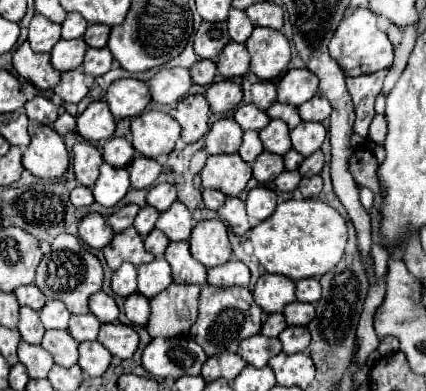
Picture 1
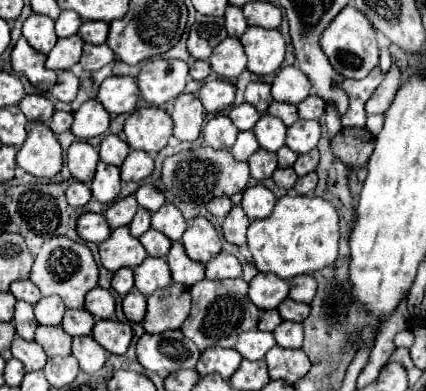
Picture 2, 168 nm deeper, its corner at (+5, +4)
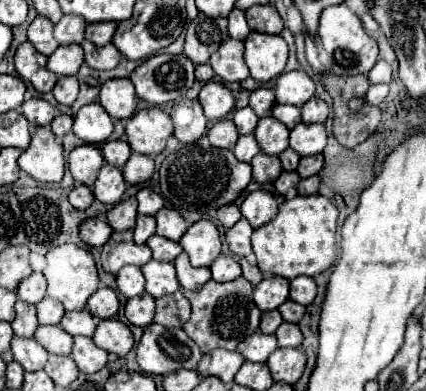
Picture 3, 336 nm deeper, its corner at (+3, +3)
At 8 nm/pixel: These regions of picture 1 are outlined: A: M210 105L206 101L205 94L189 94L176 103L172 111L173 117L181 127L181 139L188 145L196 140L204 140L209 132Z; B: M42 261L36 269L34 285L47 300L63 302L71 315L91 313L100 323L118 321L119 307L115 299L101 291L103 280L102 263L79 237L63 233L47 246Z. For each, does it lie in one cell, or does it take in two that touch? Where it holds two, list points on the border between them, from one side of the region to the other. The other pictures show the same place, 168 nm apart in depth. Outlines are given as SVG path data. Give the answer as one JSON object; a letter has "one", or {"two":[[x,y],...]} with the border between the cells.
{"A":"one","B":{"two":[[100,291],[94,292],[88,299],[90,312]]}}

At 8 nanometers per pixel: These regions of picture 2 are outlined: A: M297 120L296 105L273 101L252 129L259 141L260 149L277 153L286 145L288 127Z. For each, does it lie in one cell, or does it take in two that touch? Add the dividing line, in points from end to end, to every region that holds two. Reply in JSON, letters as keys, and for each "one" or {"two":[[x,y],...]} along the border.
{"A":{"two":[[266,113],[278,117],[288,126]]}}

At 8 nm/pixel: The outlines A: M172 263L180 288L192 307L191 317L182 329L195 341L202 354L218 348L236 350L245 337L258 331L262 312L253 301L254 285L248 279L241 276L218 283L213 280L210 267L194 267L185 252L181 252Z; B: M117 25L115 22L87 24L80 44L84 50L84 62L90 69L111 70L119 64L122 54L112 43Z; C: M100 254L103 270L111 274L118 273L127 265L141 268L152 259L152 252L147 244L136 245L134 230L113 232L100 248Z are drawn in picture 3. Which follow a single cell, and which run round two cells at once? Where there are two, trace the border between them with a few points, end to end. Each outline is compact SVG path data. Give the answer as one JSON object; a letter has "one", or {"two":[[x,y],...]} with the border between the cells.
{"A":{"two":[[212,278],[207,280],[198,289],[184,290]]},"B":{"two":[[84,40],[90,40],[98,46],[111,42]]},"C":"one"}

